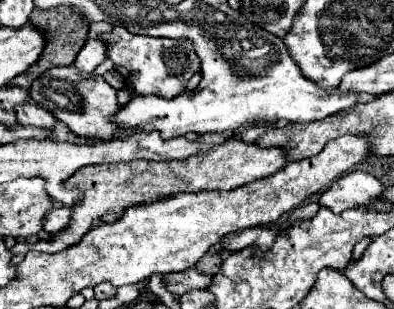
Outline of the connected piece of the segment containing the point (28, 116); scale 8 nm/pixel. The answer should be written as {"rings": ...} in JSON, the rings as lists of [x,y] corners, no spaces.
{"rings":[[[27,103],[27,107],[19,107],[17,119],[21,125],[33,125],[33,127],[41,127],[45,131],[51,131],[57,125],[55,115],[51,115],[51,111],[43,109],[35,103]]]}

